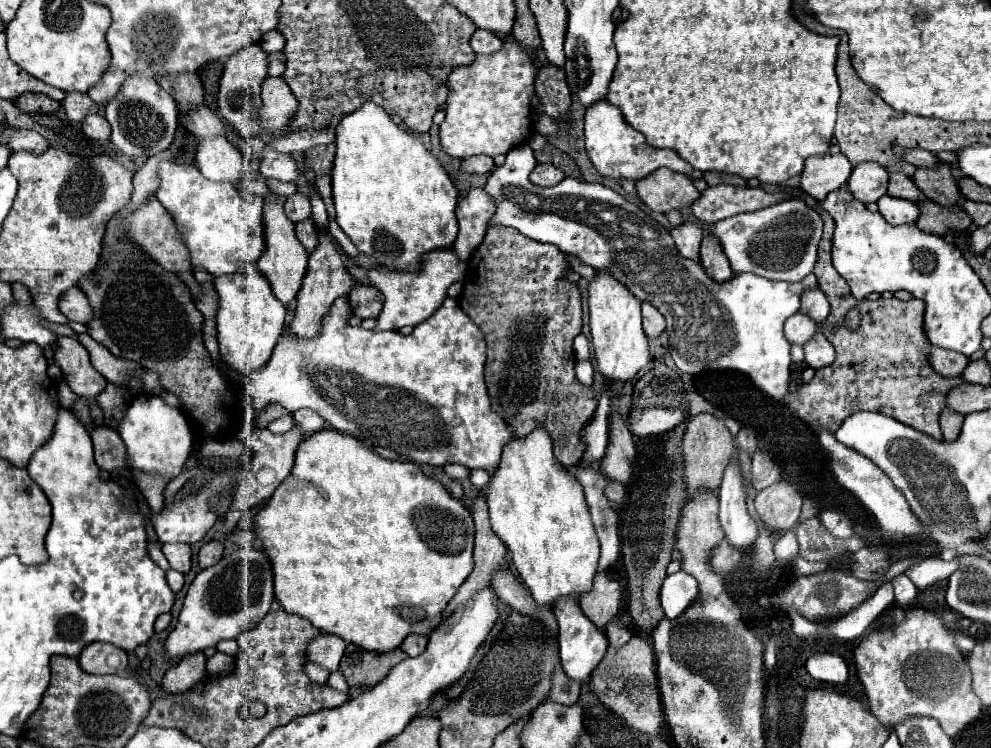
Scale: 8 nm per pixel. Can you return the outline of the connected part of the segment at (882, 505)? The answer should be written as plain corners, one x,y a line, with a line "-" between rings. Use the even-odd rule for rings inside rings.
820,431
818,439
820,439
820,445
830,455
832,471
834,471
838,483
842,487
846,487
850,493
854,493
860,499
860,503
874,513
874,517
878,519
878,523
884,531
900,533
906,537
926,533
926,531
920,531
920,523
916,523
916,515
912,515
912,511
908,511
908,501
904,499
904,495
900,495
900,491
896,491
896,487
892,487
892,481
880,471
880,467
876,467
874,463
868,463
868,459
864,459
864,455
838,443
830,431

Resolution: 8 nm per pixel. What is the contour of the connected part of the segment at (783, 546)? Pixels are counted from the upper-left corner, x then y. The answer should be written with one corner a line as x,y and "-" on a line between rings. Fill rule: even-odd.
790,529
786,531
776,543
774,543
774,553
778,559
782,561
792,561
798,555
798,541
796,541
796,533

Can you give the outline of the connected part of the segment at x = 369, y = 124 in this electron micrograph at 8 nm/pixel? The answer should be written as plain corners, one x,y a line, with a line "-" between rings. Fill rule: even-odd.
372,101
336,127
332,199
342,231
362,253
386,263
388,269
416,271
424,253
452,247
458,233
454,215
458,193
446,169
416,133
398,127

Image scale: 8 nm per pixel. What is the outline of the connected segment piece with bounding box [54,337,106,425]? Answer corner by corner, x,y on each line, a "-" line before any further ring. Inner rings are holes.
60,337
54,361
62,369
64,379
72,387
72,391
78,397
84,395
84,399
92,399
92,419
104,425
104,413
96,403
96,395
106,387
106,379
92,367
84,345
80,345
76,339

